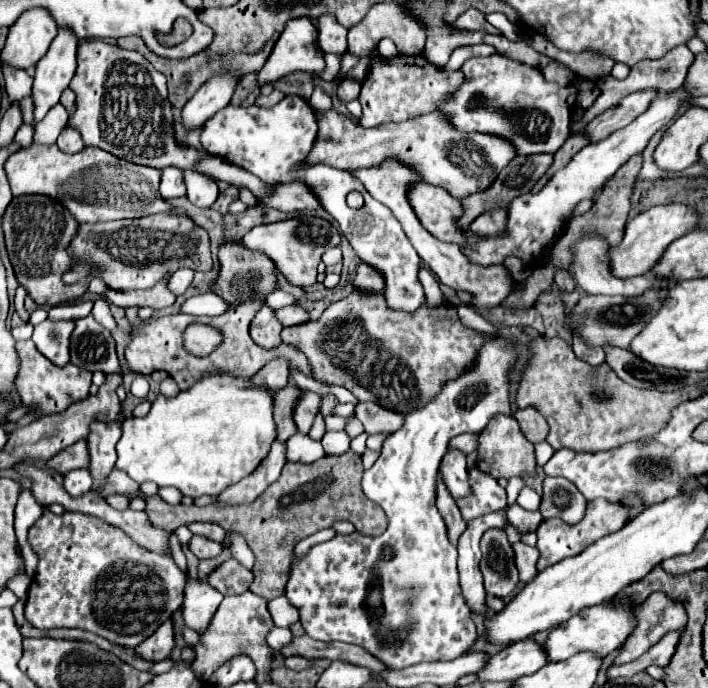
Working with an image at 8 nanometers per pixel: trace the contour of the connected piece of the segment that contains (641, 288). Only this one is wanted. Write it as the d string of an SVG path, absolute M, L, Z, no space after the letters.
M589 236L589 238L583 238L581 242L575 244L575 260L573 260L573 276L577 278L577 284L591 295L610 295L615 296L641 296L649 290L655 290L657 284L653 282L653 278L613 278L609 268L605 266L607 262L607 250L609 250L609 244L603 240L603 238L597 238L597 236Z

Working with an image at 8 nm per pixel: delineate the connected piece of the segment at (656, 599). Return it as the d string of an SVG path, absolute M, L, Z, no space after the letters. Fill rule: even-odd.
M661 592L651 594L643 604L635 606L633 618L637 624L631 636L621 644L621 652L613 660L613 666L637 660L643 652L655 646L659 638L665 636L665 632L669 634L673 630L679 630L687 622L683 604L667 598Z

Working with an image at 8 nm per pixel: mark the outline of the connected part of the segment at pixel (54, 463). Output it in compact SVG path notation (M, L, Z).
M87 440L75 442L73 446L67 446L65 450L61 450L61 454L55 454L49 462L49 468L65 474L69 470L75 468L89 468L89 448L87 448Z

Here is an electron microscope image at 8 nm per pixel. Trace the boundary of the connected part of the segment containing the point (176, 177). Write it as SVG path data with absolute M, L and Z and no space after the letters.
M163 168L161 170L161 196L165 200L185 196L185 184L183 184L183 170L179 168Z

